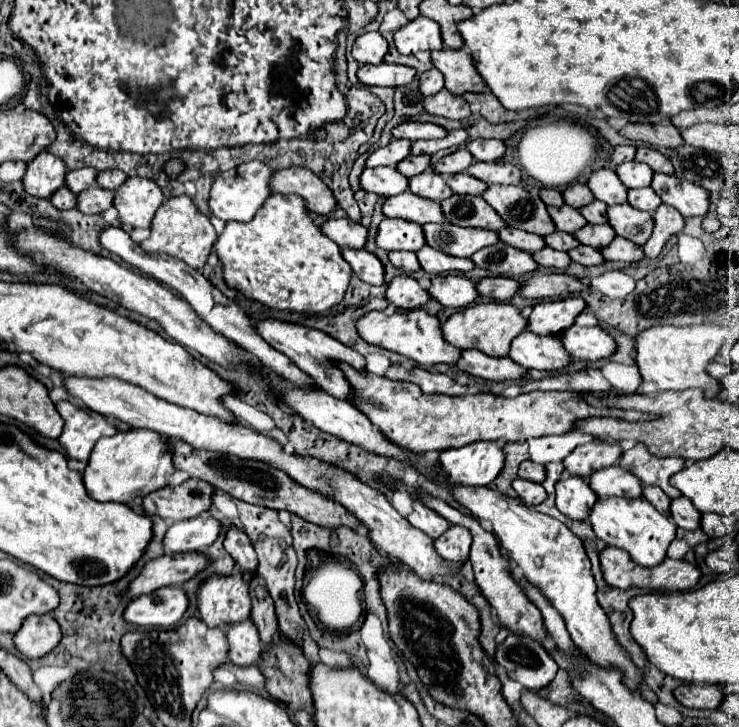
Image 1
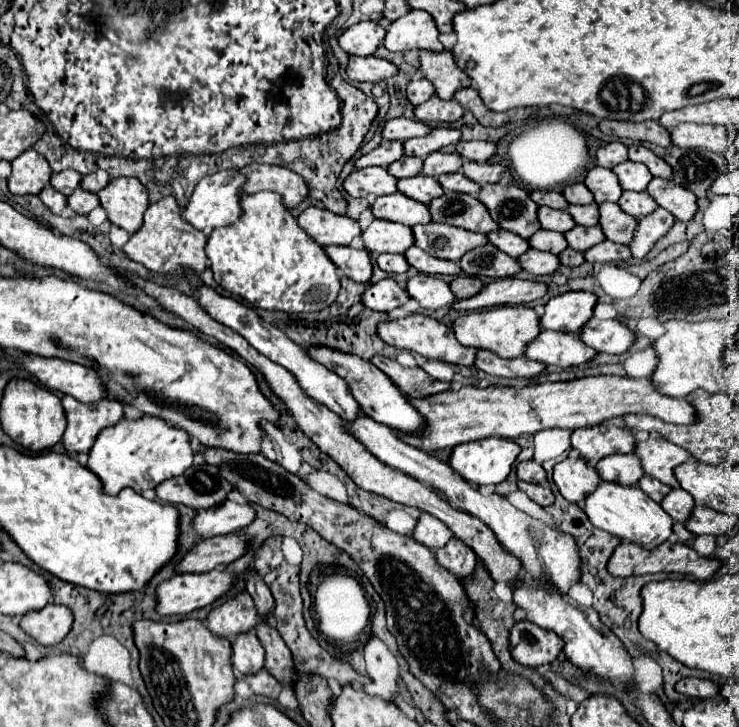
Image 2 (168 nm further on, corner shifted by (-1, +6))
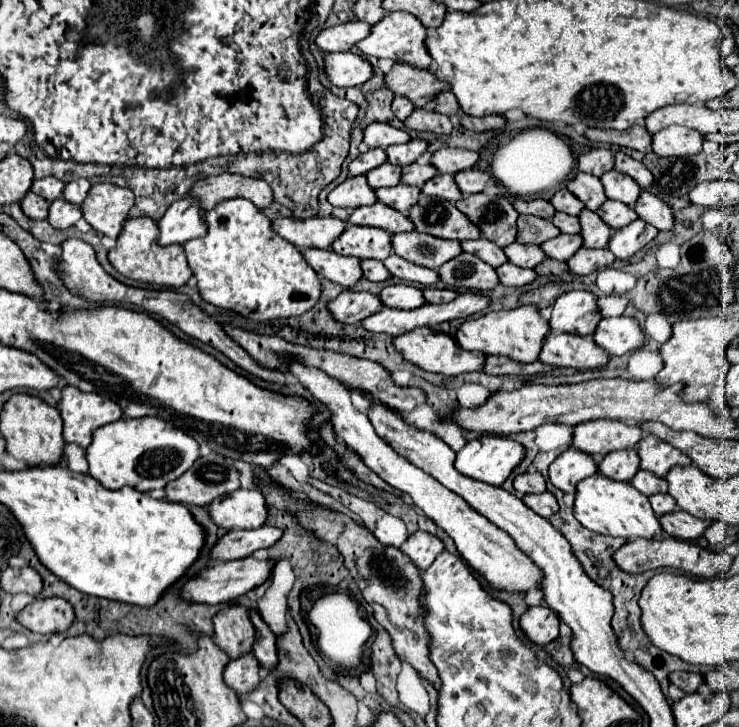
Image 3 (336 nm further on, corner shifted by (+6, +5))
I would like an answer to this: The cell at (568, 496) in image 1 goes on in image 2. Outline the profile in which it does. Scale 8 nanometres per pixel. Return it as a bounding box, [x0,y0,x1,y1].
[554,457,600,507]

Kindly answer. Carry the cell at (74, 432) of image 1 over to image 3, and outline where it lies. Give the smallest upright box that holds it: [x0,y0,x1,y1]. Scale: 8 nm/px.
[59,386,123,448]

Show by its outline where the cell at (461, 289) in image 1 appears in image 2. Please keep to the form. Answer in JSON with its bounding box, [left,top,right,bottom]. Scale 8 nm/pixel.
[406,275,456,309]

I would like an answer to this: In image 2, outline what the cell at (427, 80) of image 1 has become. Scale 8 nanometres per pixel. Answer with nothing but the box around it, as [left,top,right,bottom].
[406,77,434,107]

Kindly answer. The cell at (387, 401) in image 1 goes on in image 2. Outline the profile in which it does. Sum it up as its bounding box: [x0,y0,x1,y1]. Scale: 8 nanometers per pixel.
[400,375,696,451]

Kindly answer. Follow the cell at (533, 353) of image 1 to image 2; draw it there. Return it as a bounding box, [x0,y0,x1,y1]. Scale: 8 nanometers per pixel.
[526,329,596,369]

